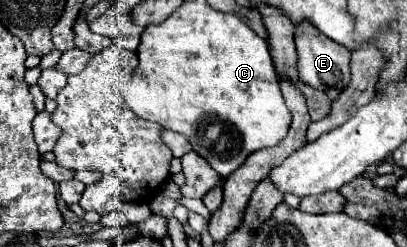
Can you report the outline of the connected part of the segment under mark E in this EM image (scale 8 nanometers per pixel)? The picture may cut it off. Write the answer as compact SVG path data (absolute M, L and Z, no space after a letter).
M300 25L296 31L296 49L298 49L298 77L304 85L310 85L316 91L322 91L328 95L330 101L336 101L336 97L348 87L350 81L350 51L344 49L344 45L324 37L320 31L316 31L312 25Z

